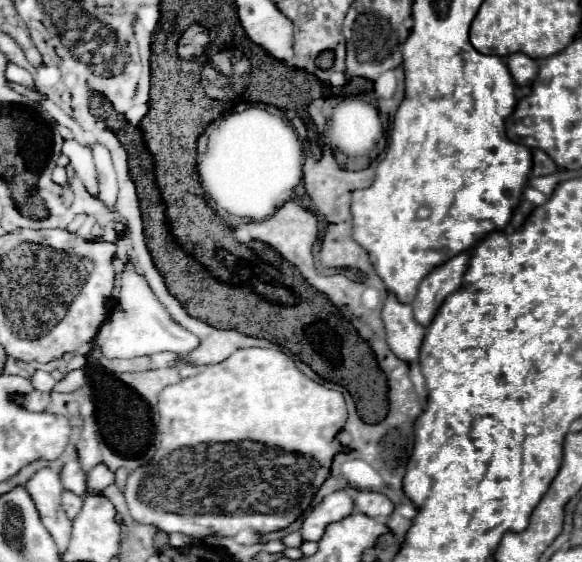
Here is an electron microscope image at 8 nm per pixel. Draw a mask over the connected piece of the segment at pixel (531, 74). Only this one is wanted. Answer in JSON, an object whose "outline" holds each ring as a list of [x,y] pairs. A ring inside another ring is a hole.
{"outline":[[[514,53],[514,55],[508,55],[506,57],[506,65],[510,69],[510,75],[512,79],[516,81],[516,85],[524,87],[524,85],[530,85],[536,75],[538,75],[538,65],[532,57],[528,55],[522,55],[522,53]]]}

